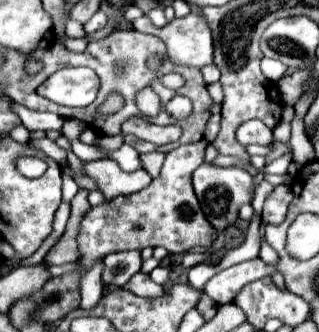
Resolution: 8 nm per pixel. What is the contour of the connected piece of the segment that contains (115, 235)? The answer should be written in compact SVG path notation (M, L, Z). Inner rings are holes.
M206 140L184 144L166 154L162 172L150 186L144 190L114 198L100 206L90 208L80 222L78 232L78 252L80 258L76 264L92 268L98 260L112 252L126 250L144 250L164 246L170 254L185 253L190 248L202 246L207 248L218 238L218 232L200 210L198 198L192 190L190 176L204 162Z

